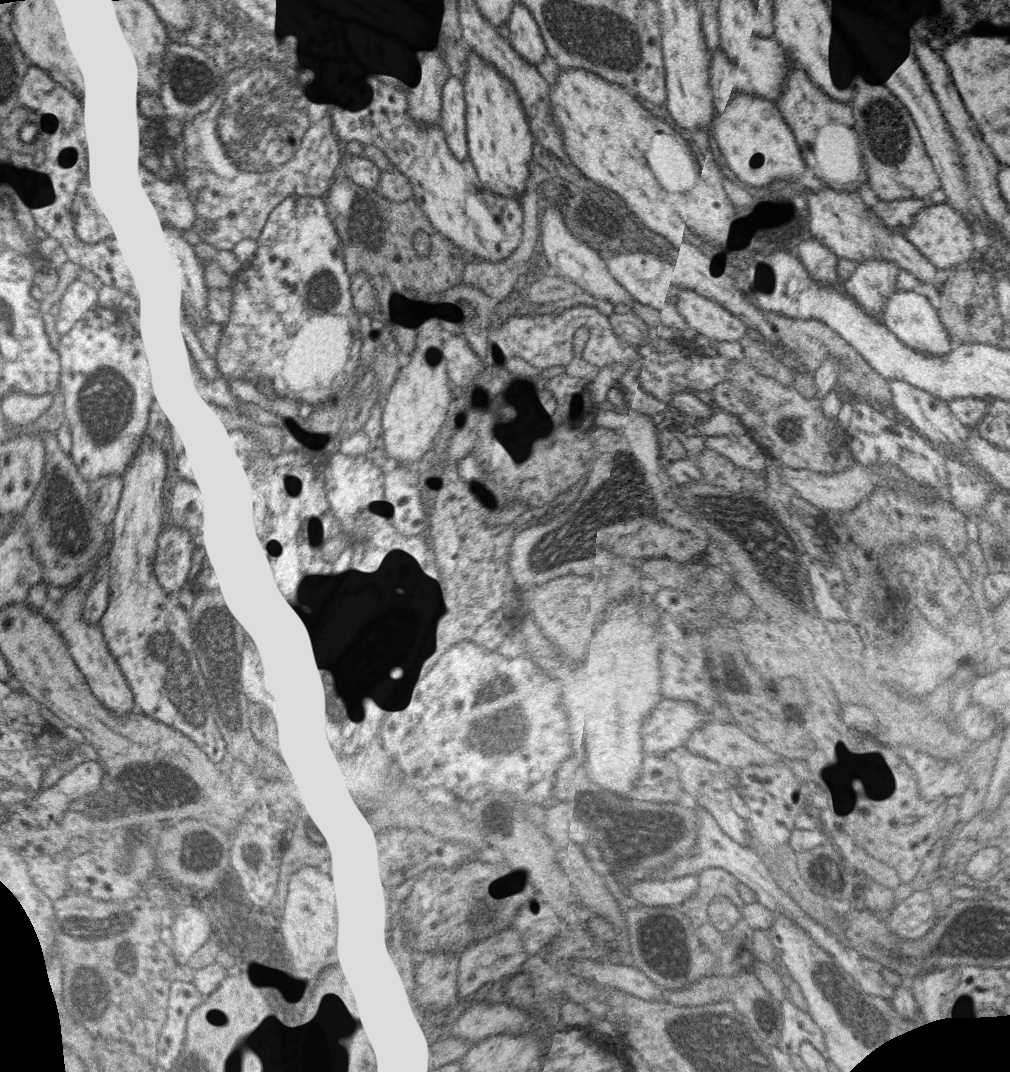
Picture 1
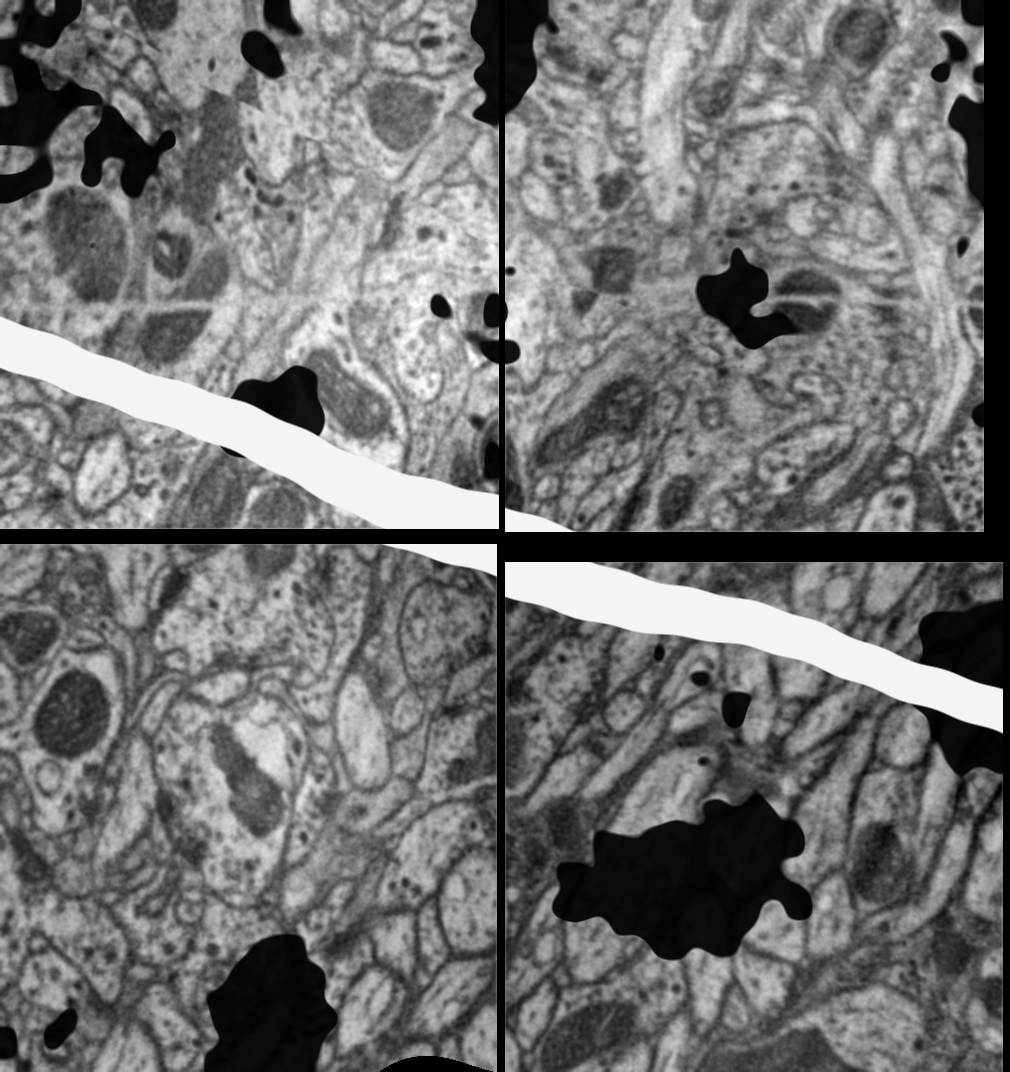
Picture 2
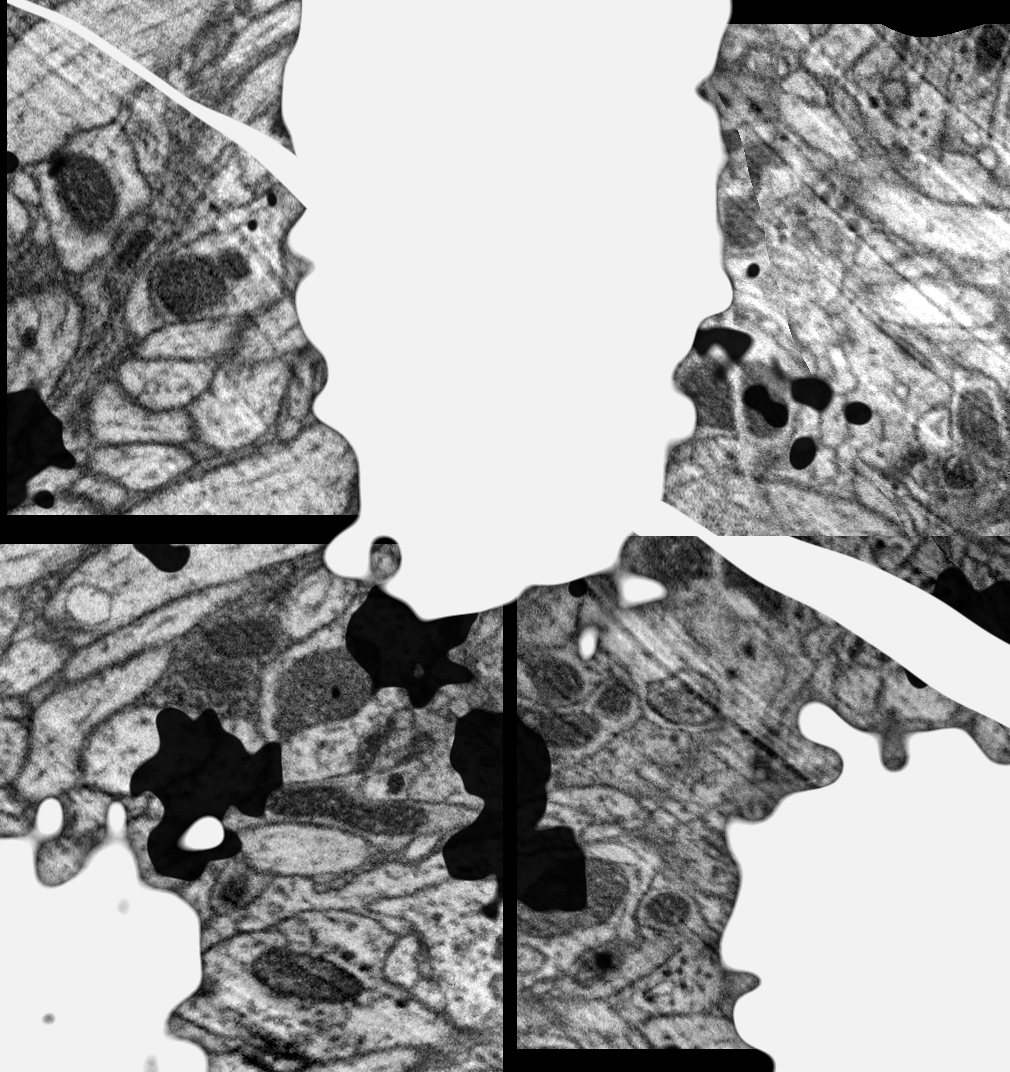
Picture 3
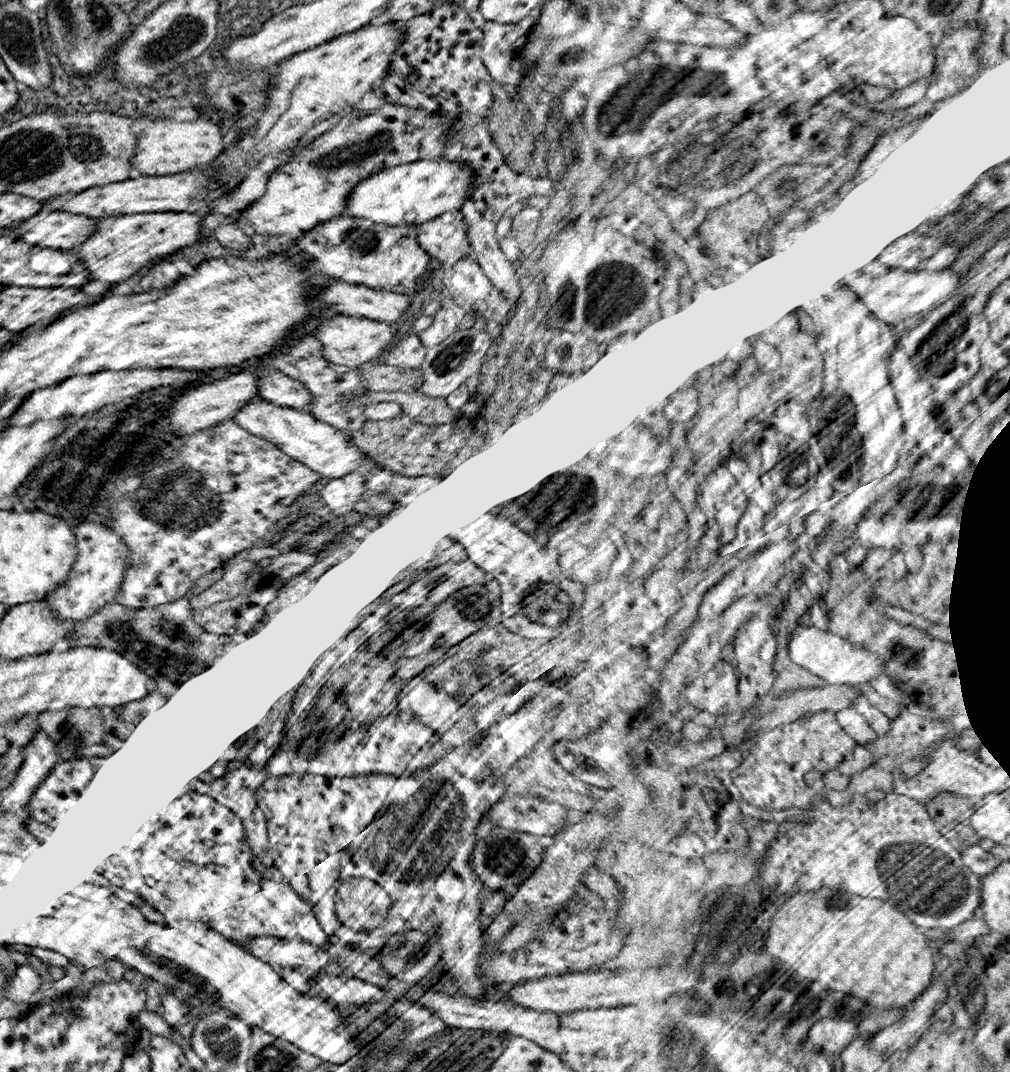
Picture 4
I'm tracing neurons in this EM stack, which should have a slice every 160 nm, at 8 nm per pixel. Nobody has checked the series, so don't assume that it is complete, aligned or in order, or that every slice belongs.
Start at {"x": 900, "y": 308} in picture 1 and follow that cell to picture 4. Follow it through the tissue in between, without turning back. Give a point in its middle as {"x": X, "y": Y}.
{"x": 412, "y": 193}

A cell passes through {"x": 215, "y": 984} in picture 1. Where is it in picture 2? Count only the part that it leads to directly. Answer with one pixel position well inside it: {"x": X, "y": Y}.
{"x": 144, "y": 75}

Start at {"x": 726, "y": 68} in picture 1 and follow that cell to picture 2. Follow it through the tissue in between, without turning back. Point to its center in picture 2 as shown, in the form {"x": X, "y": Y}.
{"x": 769, "y": 925}

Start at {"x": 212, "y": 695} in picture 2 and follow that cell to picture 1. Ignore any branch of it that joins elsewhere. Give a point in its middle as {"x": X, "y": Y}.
{"x": 108, "y": 398}

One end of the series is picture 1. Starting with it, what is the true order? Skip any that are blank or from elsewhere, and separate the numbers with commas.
1, 2, 3, 4

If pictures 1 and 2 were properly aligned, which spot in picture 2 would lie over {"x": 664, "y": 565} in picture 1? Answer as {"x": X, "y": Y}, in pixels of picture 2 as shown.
{"x": 543, "y": 368}

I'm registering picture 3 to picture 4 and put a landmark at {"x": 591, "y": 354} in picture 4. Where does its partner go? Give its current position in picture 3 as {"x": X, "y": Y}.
{"x": 765, "y": 464}

